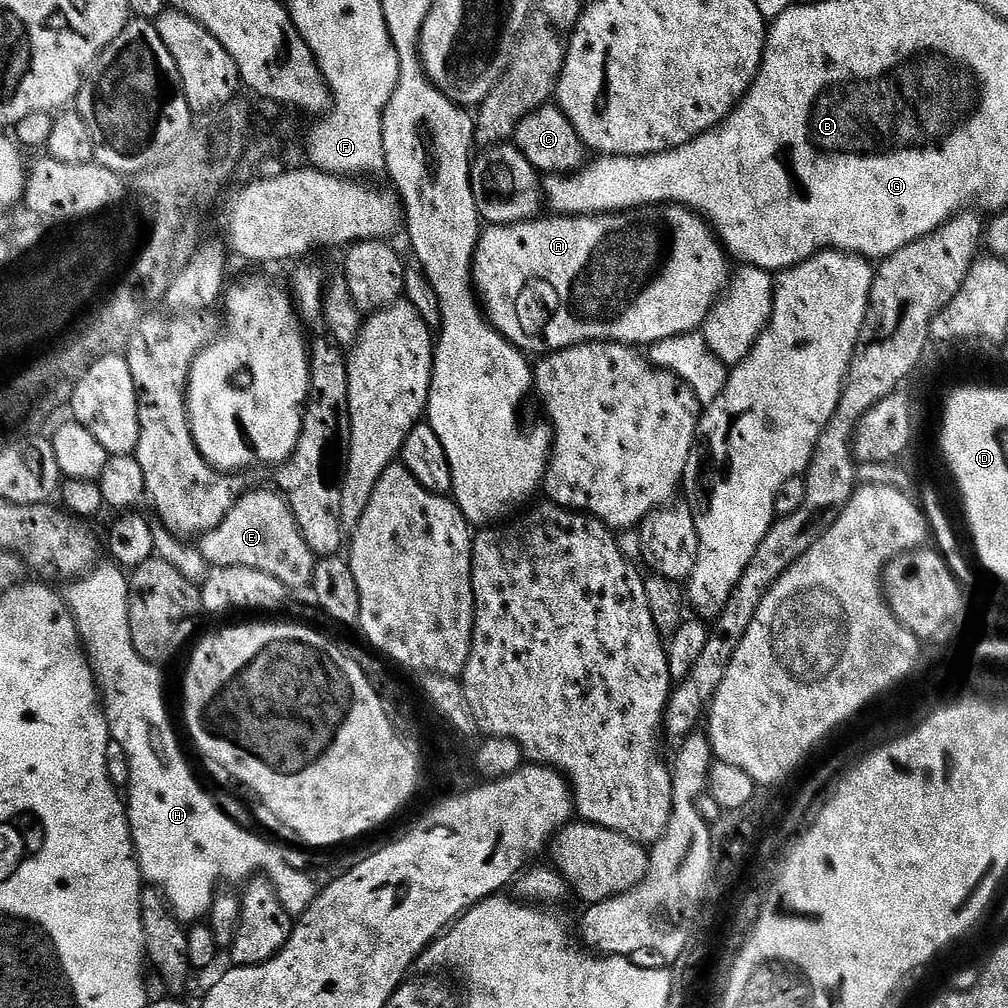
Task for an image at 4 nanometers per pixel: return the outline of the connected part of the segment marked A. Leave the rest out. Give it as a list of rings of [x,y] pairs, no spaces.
[[[674,201],[649,207],[649,212],[625,211],[623,214],[553,215],[553,220],[529,218],[510,224],[492,224],[481,231],[476,242],[476,253],[472,256],[472,283],[474,291],[486,313],[489,324],[503,334],[515,348],[525,354],[560,352],[573,344],[589,342],[619,342],[629,346],[644,346],[655,340],[667,342],[674,336],[683,336],[703,325],[708,311],[716,303],[722,286],[730,279],[730,257],[707,220],[694,218],[691,208]]]

